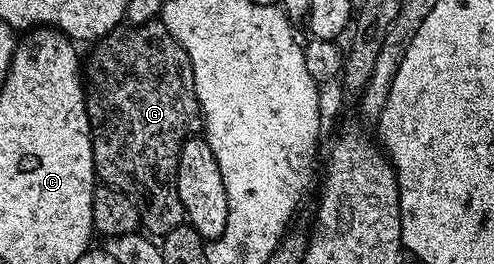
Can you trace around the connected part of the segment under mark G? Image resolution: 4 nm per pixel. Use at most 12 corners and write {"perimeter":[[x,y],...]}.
{"perimeter":[[159,20],[92,47],[96,177],[164,236],[203,113]]}

